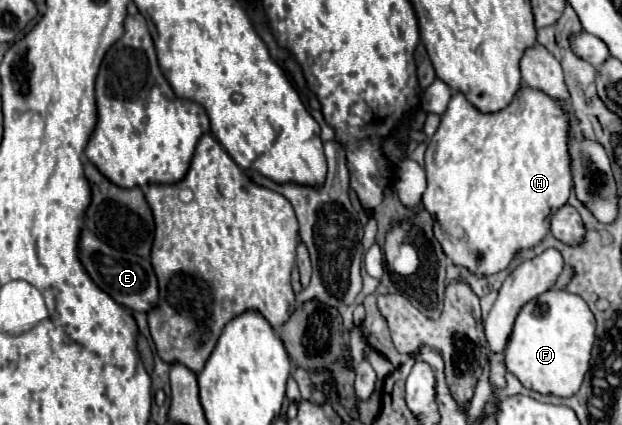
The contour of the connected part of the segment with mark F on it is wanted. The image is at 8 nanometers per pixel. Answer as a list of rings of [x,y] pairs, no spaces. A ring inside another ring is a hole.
[[[550,288],[526,302],[518,312],[504,348],[504,364],[526,388],[568,398],[576,394],[590,366],[594,330],[594,314],[578,294]]]

